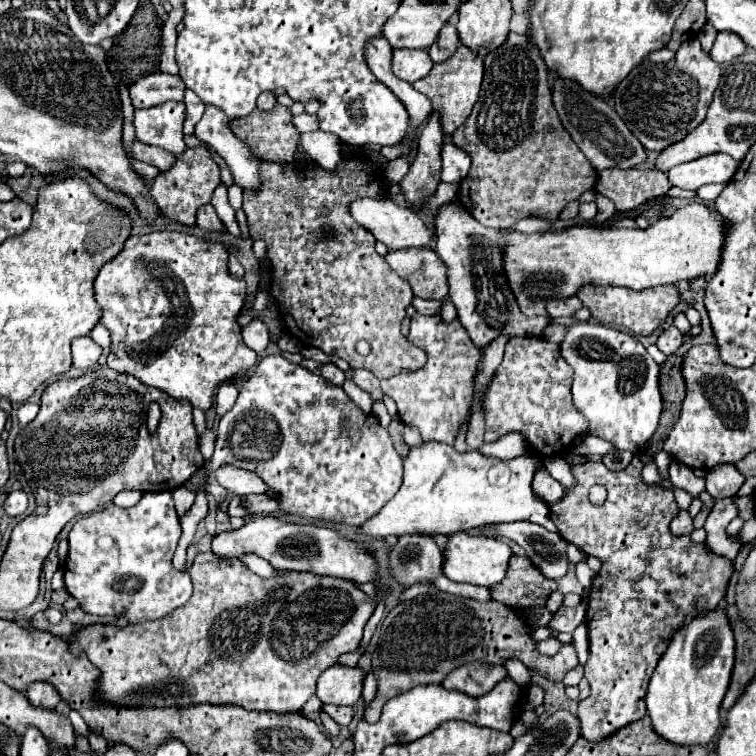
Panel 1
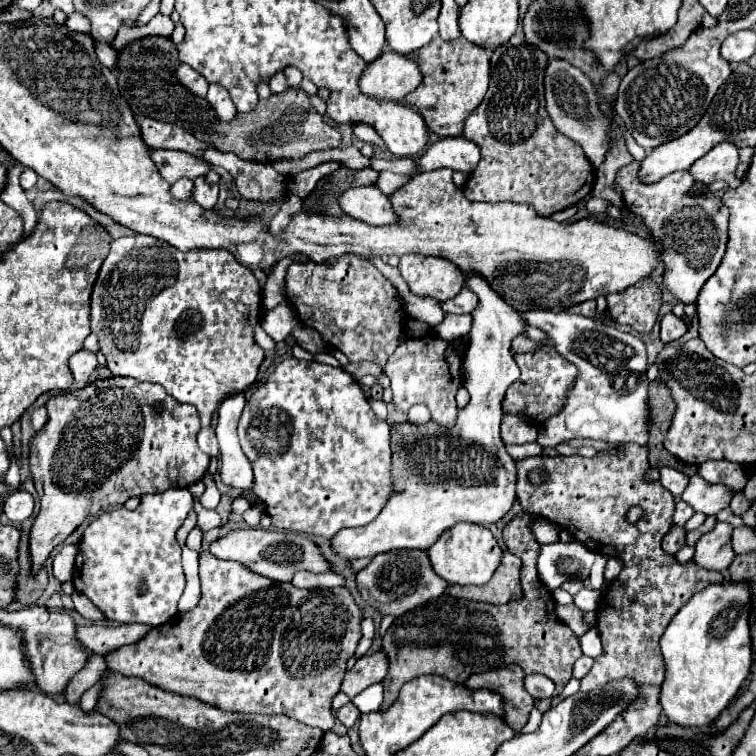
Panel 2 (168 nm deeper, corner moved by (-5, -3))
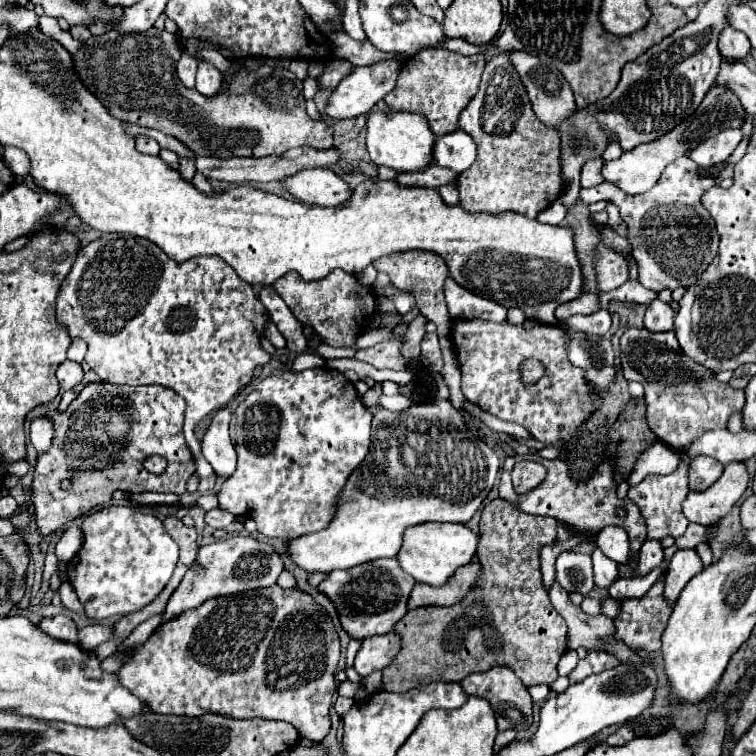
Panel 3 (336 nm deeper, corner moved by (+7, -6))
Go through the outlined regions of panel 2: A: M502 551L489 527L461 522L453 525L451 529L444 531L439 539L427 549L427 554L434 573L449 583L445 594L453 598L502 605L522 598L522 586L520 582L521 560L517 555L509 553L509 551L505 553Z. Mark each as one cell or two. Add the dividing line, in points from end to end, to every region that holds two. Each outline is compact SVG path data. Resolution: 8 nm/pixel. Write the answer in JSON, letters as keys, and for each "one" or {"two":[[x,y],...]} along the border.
{"A":{"two":[[503,553],[499,559],[499,565],[486,582],[481,584],[449,585]]}}

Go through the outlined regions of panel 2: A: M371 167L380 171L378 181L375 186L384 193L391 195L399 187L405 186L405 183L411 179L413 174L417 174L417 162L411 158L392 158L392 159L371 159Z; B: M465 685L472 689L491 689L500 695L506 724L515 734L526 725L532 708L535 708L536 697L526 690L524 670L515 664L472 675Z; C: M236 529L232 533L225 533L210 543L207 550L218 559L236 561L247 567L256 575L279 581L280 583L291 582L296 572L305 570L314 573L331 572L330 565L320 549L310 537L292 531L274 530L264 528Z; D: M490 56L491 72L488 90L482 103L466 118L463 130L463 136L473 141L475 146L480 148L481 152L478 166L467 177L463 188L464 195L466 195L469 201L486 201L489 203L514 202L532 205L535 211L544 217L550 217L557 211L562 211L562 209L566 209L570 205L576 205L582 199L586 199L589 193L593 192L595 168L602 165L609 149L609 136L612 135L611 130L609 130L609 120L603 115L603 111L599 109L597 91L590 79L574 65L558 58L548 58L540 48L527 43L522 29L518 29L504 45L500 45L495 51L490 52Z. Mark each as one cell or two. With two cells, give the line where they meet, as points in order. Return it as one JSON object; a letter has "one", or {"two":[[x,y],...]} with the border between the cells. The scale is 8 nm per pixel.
{"A":{"two":[[380,172],[388,170],[410,176]]},"B":"one","C":"one","D":{"two":[[549,58],[543,72],[545,111],[555,128],[571,138],[595,167]]}}

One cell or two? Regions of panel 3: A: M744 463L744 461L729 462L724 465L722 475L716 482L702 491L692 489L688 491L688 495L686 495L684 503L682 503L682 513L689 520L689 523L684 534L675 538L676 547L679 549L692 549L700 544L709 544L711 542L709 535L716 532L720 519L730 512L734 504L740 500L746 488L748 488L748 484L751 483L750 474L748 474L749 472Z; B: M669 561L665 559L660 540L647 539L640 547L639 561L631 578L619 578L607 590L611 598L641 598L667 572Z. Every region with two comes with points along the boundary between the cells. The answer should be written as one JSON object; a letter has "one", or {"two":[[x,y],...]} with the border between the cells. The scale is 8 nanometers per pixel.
{"A":{"two":[[718,522],[707,525],[695,522],[689,523]]},"B":{"two":[[664,558],[647,574],[632,577]]}}

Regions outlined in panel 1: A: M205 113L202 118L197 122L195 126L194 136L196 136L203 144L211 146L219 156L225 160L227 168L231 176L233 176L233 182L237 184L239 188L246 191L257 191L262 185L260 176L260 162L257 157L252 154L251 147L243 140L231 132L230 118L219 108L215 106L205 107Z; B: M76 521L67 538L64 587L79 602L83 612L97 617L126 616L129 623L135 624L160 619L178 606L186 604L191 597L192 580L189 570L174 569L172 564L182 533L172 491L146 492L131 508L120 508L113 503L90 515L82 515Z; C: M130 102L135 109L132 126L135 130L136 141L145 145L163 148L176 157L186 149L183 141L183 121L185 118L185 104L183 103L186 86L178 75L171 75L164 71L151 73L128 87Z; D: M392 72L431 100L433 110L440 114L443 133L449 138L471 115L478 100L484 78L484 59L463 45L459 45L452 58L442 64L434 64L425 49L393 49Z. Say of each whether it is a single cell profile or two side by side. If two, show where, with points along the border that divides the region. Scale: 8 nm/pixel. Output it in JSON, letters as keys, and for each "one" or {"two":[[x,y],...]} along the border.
{"A":"one","B":"one","C":{"two":[[182,101],[169,100],[135,110]]},"D":{"two":[[434,64],[423,77],[412,85]]}}

